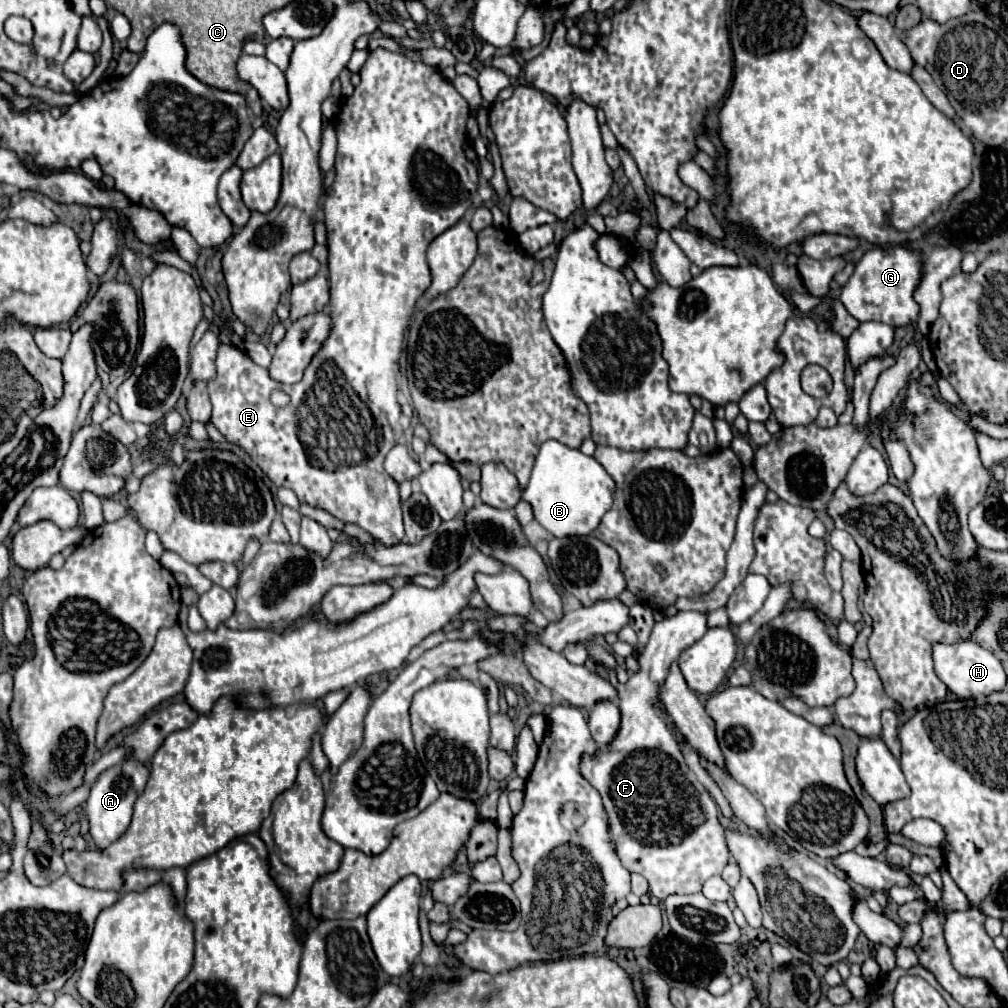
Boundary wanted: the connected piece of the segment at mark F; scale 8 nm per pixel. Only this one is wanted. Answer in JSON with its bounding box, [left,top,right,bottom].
[580,612,730,900]

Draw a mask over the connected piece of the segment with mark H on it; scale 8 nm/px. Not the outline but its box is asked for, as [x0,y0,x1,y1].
[934,640,1006,700]

